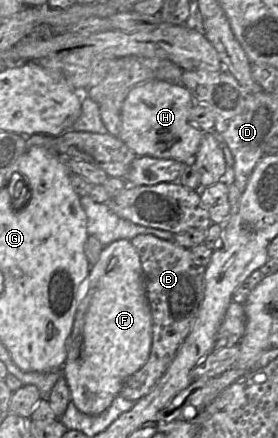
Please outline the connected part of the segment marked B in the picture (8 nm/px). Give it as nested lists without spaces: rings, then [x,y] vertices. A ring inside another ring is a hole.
[[[139,234],[130,241],[140,256],[152,315],[152,345],[148,360],[125,381],[119,393],[123,398],[137,402],[165,374],[189,335],[204,298],[206,267],[194,260],[190,249],[173,240],[161,239],[152,234]]]

